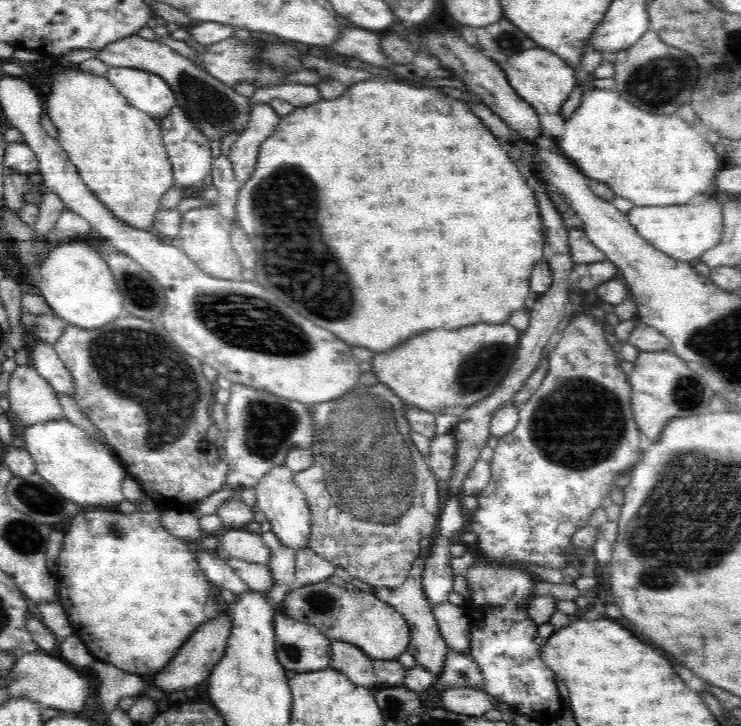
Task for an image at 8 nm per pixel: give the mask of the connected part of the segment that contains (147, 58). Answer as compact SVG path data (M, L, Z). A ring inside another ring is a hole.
M134 34L122 40L110 42L98 51L97 58L110 67L125 66L147 70L163 78L175 94L175 102L188 114L190 122L212 143L228 136L228 132L237 132L239 135L246 130L250 122L250 97L243 96L225 82L212 76L192 59L178 54L169 46L157 40L147 40Z

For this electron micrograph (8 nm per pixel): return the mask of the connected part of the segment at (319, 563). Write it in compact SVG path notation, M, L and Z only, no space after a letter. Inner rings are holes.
M304 548L295 555L295 580L298 586L318 584L320 580L330 578L337 568L310 548Z

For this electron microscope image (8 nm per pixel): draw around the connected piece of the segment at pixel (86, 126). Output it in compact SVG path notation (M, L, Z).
M83 69L59 70L52 83L51 93L48 95L47 100L44 103L44 108L46 109L46 114L48 114L50 120L52 120L52 124L57 128L57 140L59 145L65 150L70 161L72 161L72 164L78 169L78 173L80 173L80 177L82 177L84 184L92 189L94 195L96 195L98 200L104 204L104 207L112 212L112 215L115 218L122 220L125 224L129 224L129 226L132 226L133 228L138 228L139 230L144 231L150 230L152 224L154 224L154 216L160 212L160 199L173 187L174 184L172 165L169 161L165 144L163 143L163 134L159 122L153 119L149 114L132 108L128 99L114 86L114 84L112 84L112 82L110 82L110 80L108 80L108 77L92 74Z

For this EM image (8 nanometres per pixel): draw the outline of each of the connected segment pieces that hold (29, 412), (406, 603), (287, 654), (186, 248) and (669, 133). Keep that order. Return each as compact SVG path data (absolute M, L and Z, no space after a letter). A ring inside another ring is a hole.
M20 364L11 373L8 383L7 401L10 405L9 419L13 423L14 438L20 438L26 427L34 426L38 422L48 422L64 418L63 408L57 397L57 392L50 383L40 376L40 373L30 365Z
M425 552L414 561L402 586L396 588L376 586L372 587L372 589L373 593L382 602L387 602L390 606L393 606L406 619L410 627L410 644L407 646L407 651L416 659L418 665L439 677L443 673L444 662L450 648L440 634L436 619L431 611L432 604L425 597L423 591L422 582L426 555L427 553Z
M280 608L274 614L274 632L276 656L287 670L297 673L325 669L330 662L330 638L322 634L315 626L307 622L298 622L282 612Z
M211 203L183 214L176 243L184 251L186 257L193 260L193 264L204 273L225 280L241 279L241 274L245 269L240 264L238 255L234 253L231 244L231 225Z
M595 87L585 92L580 106L565 119L565 131L557 145L569 162L589 179L607 184L615 196L627 198L634 207L686 205L696 194L706 192L724 162L705 137L698 135L695 125L686 124L678 116L646 114L612 90Z

